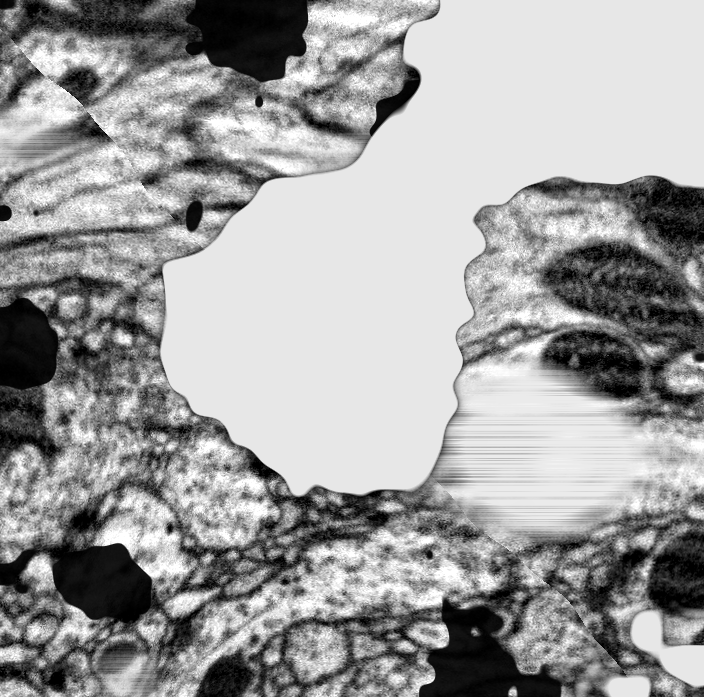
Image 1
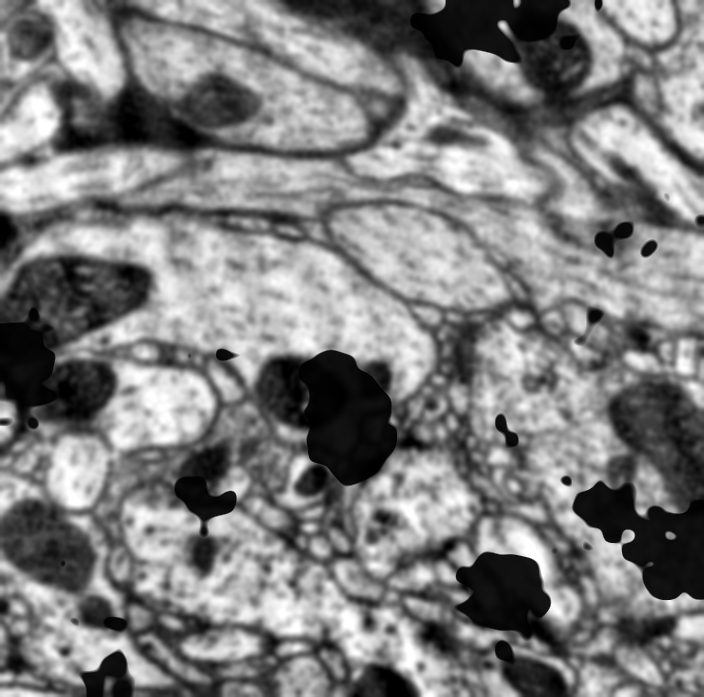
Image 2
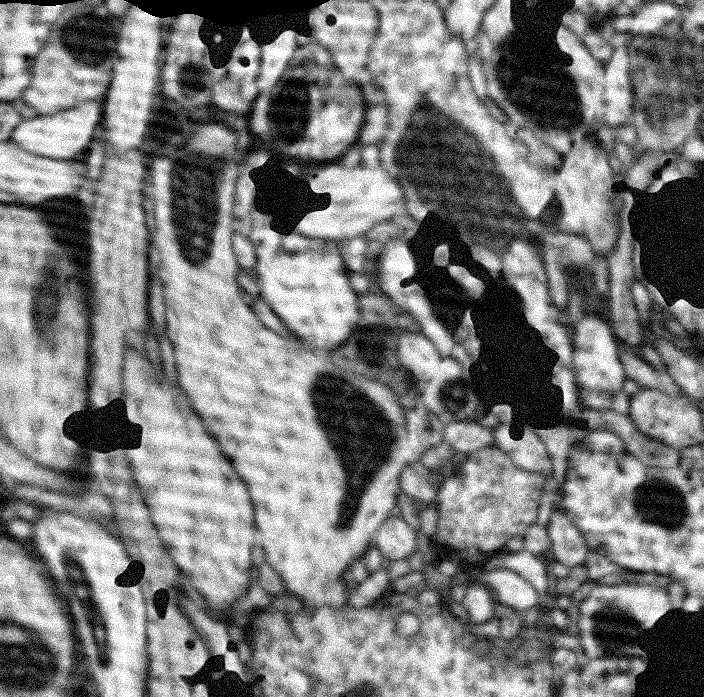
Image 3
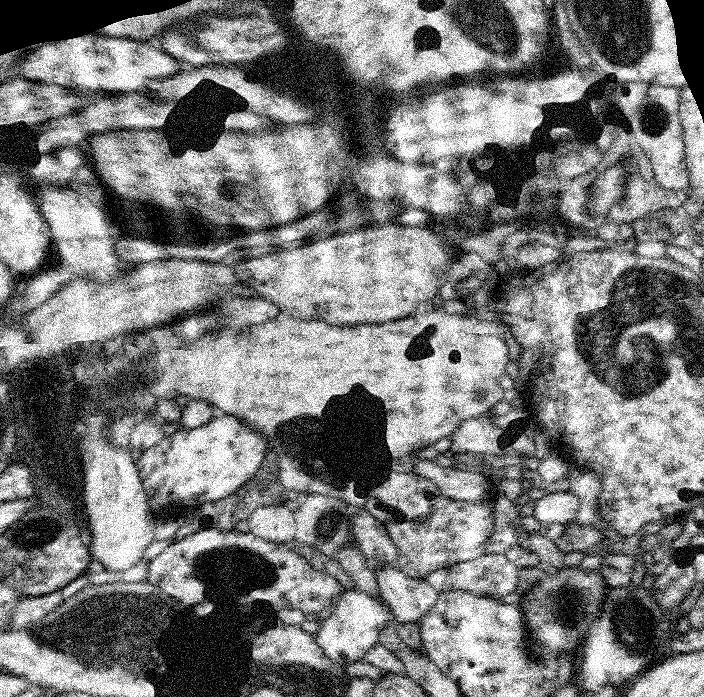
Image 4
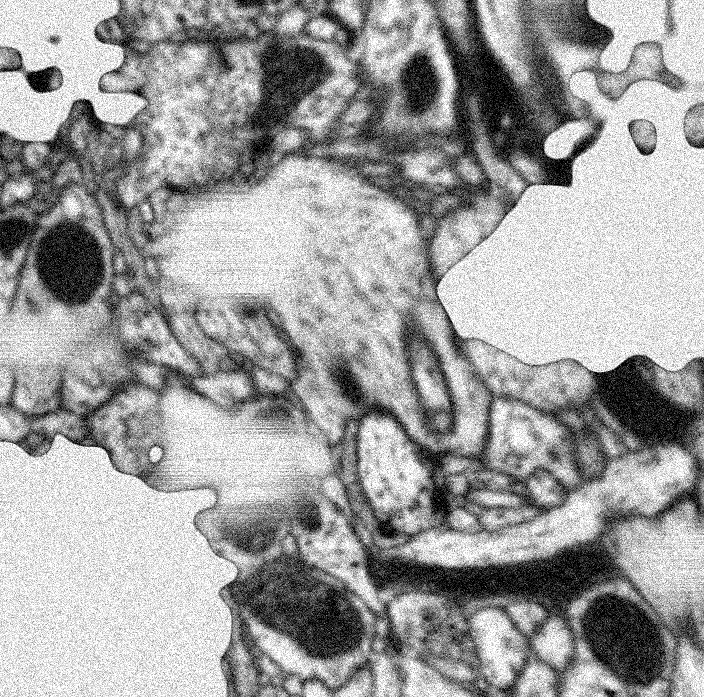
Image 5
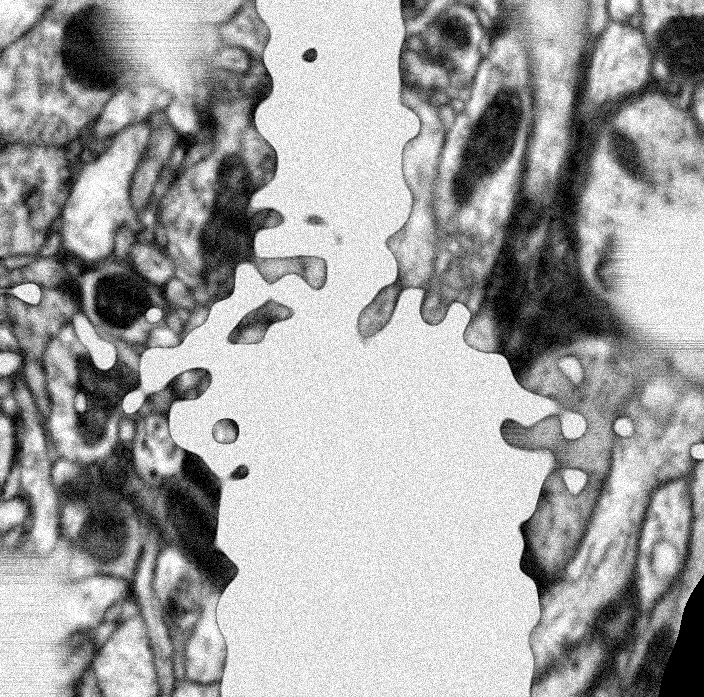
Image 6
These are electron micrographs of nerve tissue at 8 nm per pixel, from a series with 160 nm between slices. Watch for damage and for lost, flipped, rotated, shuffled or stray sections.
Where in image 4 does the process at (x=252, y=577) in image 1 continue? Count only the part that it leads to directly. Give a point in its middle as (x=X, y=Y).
(x=373, y=541)

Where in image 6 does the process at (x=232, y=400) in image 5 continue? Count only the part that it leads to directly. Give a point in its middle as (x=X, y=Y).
(x=153, y=264)

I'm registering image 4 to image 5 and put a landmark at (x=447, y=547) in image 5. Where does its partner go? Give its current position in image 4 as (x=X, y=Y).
(x=122, y=475)

